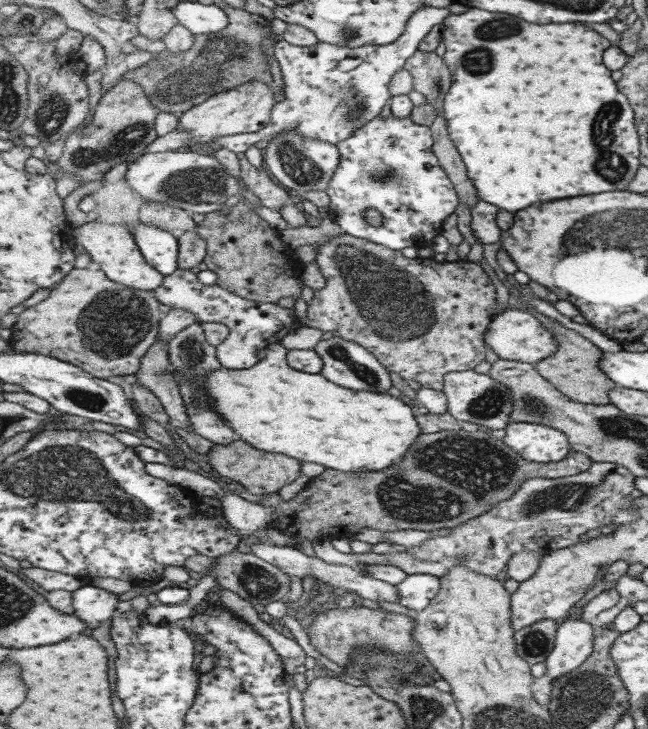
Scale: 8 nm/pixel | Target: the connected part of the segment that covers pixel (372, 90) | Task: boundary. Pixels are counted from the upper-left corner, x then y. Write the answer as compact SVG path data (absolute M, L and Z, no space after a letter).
M423 6L411 17L407 30L401 38L388 45L365 45L344 47L319 42L313 46L300 47L284 38L277 40L275 55L283 73L285 99L274 106L271 122L262 131L229 134L215 139L215 147L225 147L232 153L247 152L259 140L271 142L277 135L296 132L305 138L321 139L333 144L351 138L359 128L377 119L383 106L392 98L391 79L402 71L409 59L419 52L419 44L433 30L450 16L445 8Z

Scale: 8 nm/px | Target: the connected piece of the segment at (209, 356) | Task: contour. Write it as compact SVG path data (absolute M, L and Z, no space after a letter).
M197 322L189 325L185 330L179 332L169 343L169 356L174 370L181 374L181 379L177 380L180 385L180 391L184 400L185 408L189 414L189 420L193 424L193 429L197 434L208 438L215 445L232 444L239 440L239 434L233 429L233 425L223 419L223 415L213 407L213 397L207 393L203 378L209 376L211 372L215 372L217 368L221 368L221 361L218 359L217 348L207 340L204 326Z

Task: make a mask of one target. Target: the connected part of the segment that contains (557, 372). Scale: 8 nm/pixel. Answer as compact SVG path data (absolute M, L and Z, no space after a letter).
M524 297L523 300L522 303L528 304L529 309L522 308L520 304L521 301L517 299L517 303L519 303L518 309L531 313L535 317L539 317L539 320L542 320L543 324L546 325L551 332L555 333L555 337L557 337L557 341L559 341L559 350L557 350L553 356L549 356L549 358L536 364L538 371L542 373L544 377L547 377L547 380L550 380L555 387L561 390L561 392L564 392L565 395L570 396L574 401L585 404L609 404L609 392L612 388L615 388L617 384L598 367L598 362L603 356L601 350L593 344L593 341L587 339L586 336L565 327L565 325L557 322L555 319L553 320L553 318L549 316L543 315L537 308L532 306L531 300L525 299Z

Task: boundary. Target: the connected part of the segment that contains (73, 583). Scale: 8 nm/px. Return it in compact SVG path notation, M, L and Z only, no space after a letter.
M31 566L30 568L21 568L21 574L24 574L29 580L37 583L44 590L51 592L57 590L76 591L83 588L83 585L89 584L88 579L81 579L78 576L53 572Z

